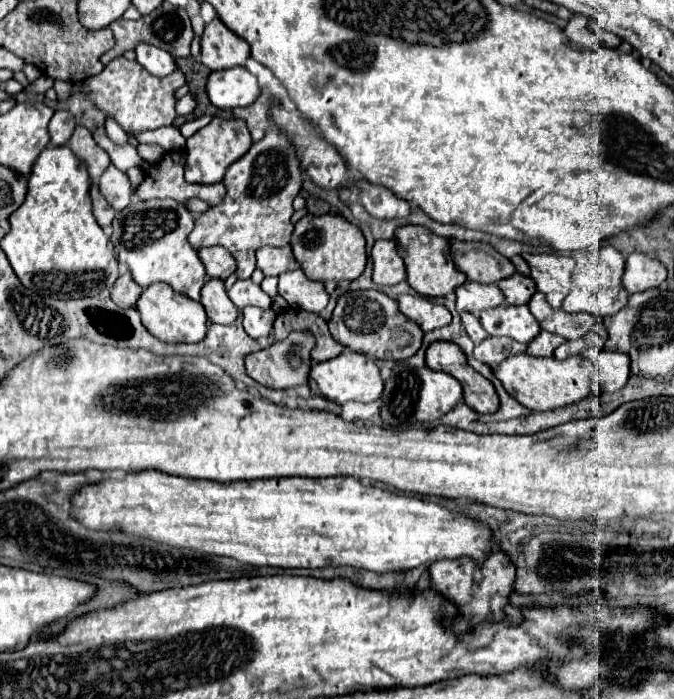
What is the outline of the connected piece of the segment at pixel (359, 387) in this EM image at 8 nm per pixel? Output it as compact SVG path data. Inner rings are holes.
M342 352L340 356L326 360L326 362L318 362L312 372L310 372L310 388L312 394L328 398L332 402L344 404L348 400L354 402L374 402L382 396L384 390L384 380L380 376L380 370L376 366L376 362L360 352Z

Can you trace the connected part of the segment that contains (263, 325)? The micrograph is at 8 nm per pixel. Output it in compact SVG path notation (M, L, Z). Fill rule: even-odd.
M252 306L244 308L242 316L244 316L244 330L256 340L268 338L276 320L276 314L272 310L262 310L262 308L252 308Z

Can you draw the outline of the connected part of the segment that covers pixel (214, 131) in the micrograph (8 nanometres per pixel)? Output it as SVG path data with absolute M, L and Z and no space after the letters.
M214 118L208 126L198 130L192 138L186 140L186 182L192 184L214 184L222 182L226 168L242 158L252 146L250 132L246 128L244 120L224 120L224 118Z

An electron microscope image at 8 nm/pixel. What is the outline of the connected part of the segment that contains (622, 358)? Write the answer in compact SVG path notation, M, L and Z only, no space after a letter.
M590 347L583 356L596 366L596 372L590 376L591 382L598 383L602 392L616 392L626 386L630 378L628 354Z

